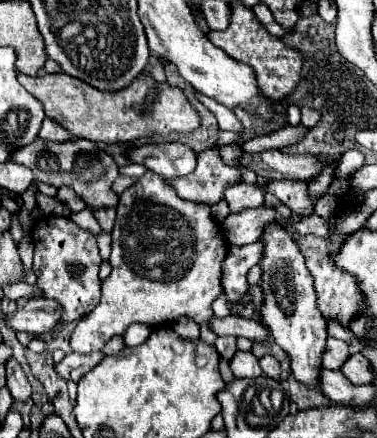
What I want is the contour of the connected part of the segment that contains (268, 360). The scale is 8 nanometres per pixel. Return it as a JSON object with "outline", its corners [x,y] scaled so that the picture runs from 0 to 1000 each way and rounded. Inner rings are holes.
{"outline":[[[698,811],[692,815],[692,842],[719,865],[740,865],[740,856],[745,856],[745,833],[724,811]]]}

